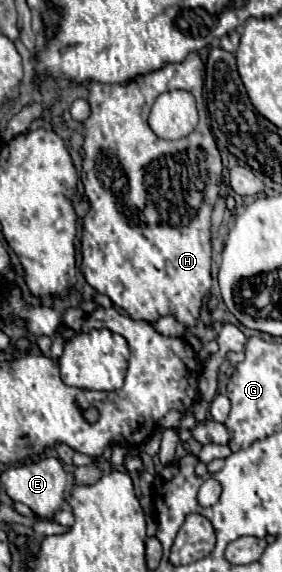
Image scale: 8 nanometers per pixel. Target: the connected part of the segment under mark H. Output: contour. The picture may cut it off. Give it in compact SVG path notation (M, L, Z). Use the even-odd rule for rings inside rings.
M196 52L188 54L188 58L182 64L168 64L168 66L164 66L160 70L144 74L142 78L134 78L126 86L122 86L122 84L100 84L100 82L90 84L88 102L90 102L92 114L82 124L84 152L86 152L84 154L84 166L82 166L82 170L84 170L82 184L84 184L86 196L90 200L90 212L86 214L84 224L82 224L82 274L84 274L86 282L98 294L106 294L116 306L124 308L130 314L132 320L156 322L162 316L174 316L180 324L184 324L186 328L192 328L192 326L198 324L204 298L208 298L208 294L210 294L210 286L212 286L212 276L210 276L210 214L212 214L214 202L218 200L218 188L220 188L220 182L222 182L222 158L220 158L220 152L216 148L214 136L212 136L210 126L208 126L208 118L206 118L208 110L206 110L206 102L202 98L202 88L204 88L204 64L202 64L202 60L200 60L200 56ZM166 90L186 90L196 98L200 122L198 122L196 130L186 138L162 140L162 138L154 136L154 132L150 132L150 126L148 126L150 104L154 104L158 94L162 94Z

